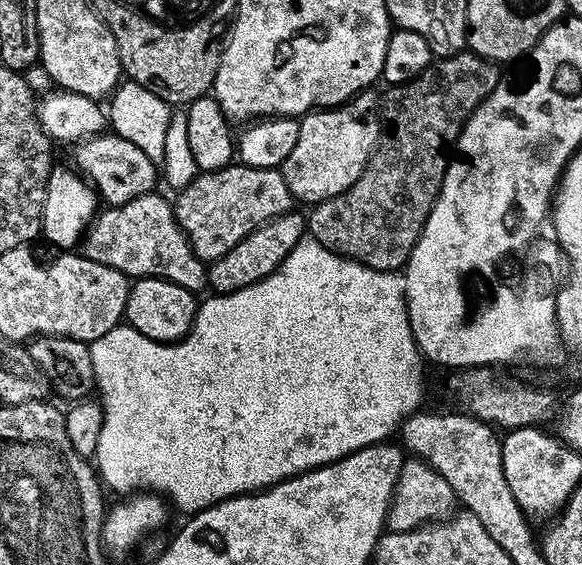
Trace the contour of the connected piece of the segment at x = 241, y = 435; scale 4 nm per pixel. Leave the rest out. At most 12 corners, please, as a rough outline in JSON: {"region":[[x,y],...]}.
{"region":[[306,234],[91,341],[94,464],[195,514],[383,444],[396,272]]}

